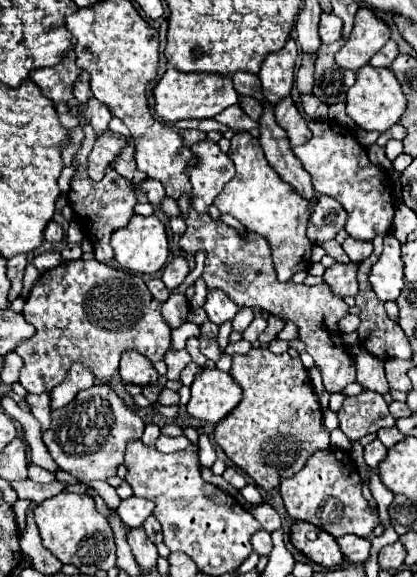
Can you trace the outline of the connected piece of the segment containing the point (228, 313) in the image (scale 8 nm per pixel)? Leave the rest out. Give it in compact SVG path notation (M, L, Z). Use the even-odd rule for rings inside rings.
M208 291L208 299L204 305L208 319L216 325L222 325L226 321L232 321L238 313L238 305L234 301L230 301L230 297L226 297L226 293L222 291Z

